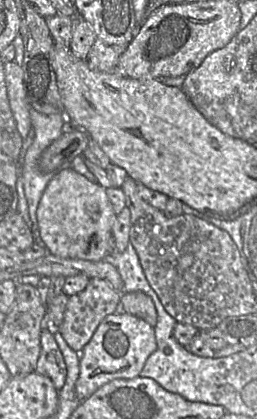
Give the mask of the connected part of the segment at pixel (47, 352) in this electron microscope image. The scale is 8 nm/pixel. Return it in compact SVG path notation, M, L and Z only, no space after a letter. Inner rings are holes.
M42 329L40 344L41 352L34 371L49 377L60 391L66 381L67 367L54 334Z

